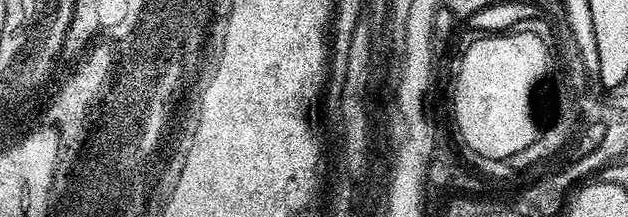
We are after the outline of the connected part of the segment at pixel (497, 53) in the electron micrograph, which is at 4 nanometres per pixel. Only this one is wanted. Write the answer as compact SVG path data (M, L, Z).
M495 32L490 36L479 36L475 43L463 54L459 62L459 72L454 80L460 84L455 100L455 118L460 126L465 143L481 156L507 158L515 152L536 142L535 118L531 115L531 93L535 85L549 74L543 64L543 49L537 48L535 40L518 38L513 32Z

